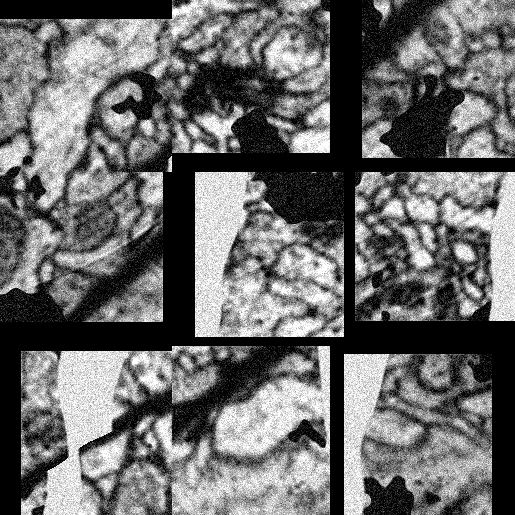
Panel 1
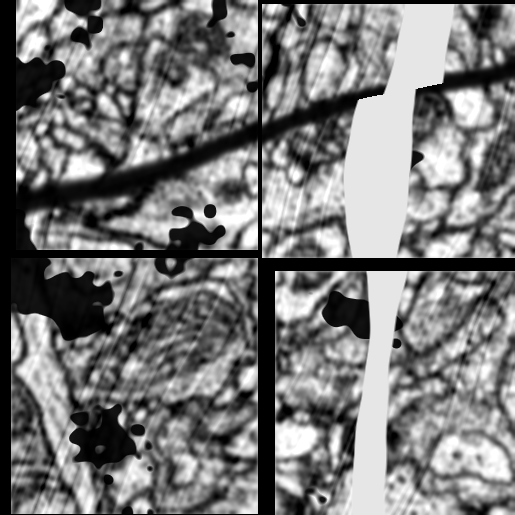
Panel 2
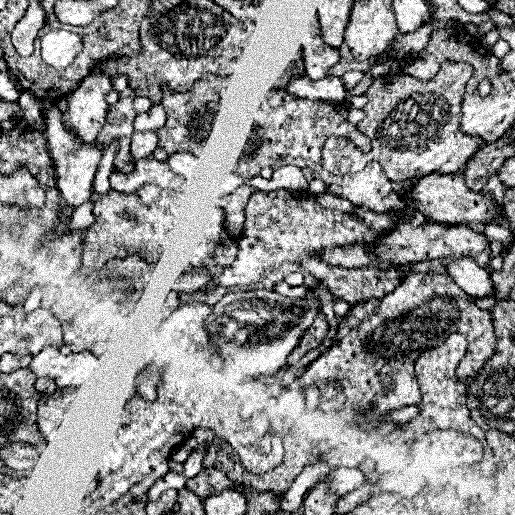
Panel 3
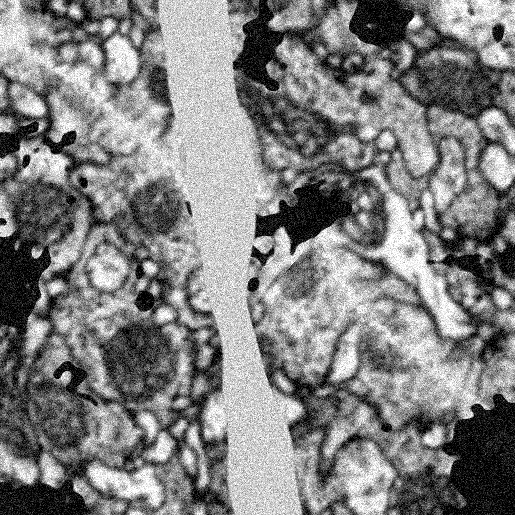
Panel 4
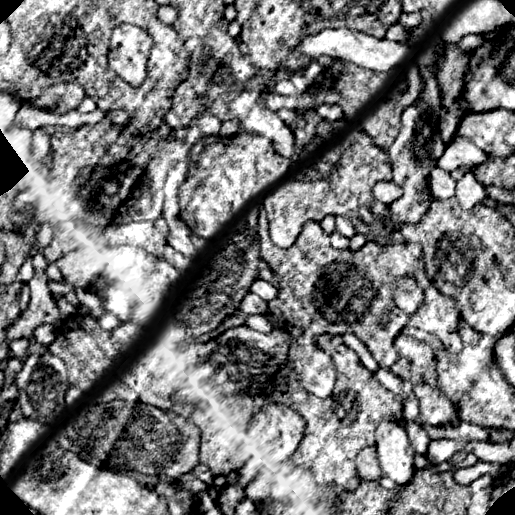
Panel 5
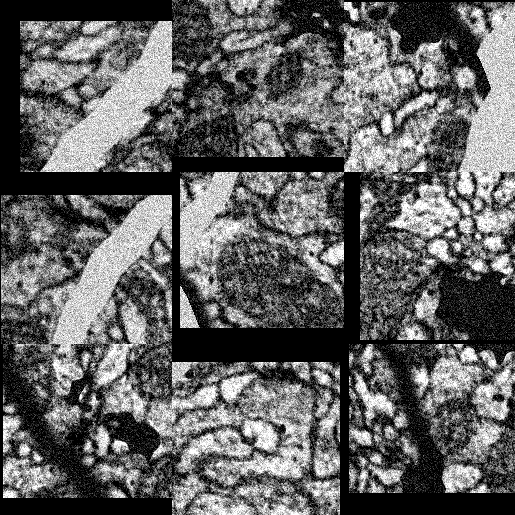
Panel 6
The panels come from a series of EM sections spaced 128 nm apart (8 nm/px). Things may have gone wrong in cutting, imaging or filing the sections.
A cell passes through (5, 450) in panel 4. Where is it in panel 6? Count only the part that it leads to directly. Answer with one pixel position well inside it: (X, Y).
(149, 315)

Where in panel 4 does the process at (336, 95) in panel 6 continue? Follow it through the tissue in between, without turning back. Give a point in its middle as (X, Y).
(141, 25)

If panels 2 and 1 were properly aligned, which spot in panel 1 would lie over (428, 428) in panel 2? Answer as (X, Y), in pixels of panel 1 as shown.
(272, 235)

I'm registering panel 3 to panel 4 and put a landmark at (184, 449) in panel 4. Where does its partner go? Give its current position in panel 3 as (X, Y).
(84, 107)

